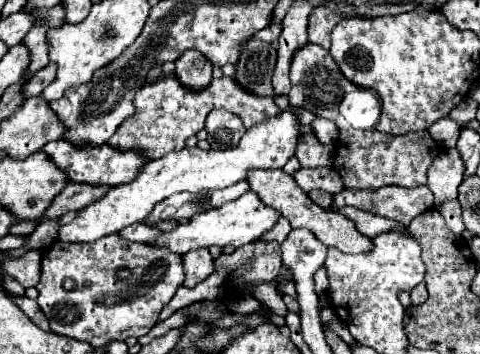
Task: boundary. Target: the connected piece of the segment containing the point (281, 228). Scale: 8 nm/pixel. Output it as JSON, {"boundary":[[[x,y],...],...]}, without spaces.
{"boundary":[[[279,217],[275,227],[271,231],[265,231],[265,235],[261,235],[261,239],[257,239],[257,241],[265,241],[265,243],[277,241],[277,243],[283,243],[287,239],[289,231],[291,231],[291,227],[287,227],[287,221],[283,217]]]}

